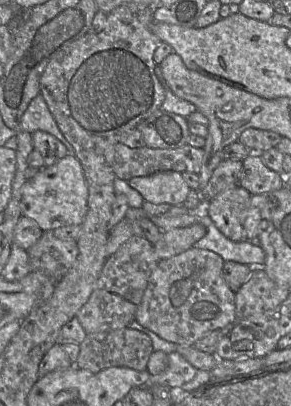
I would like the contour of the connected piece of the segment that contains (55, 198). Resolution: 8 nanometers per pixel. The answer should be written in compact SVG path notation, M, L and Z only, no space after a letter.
M69 153L53 166L40 169L22 188L22 216L36 221L43 232L64 226L81 225L87 212L88 187L79 160Z

